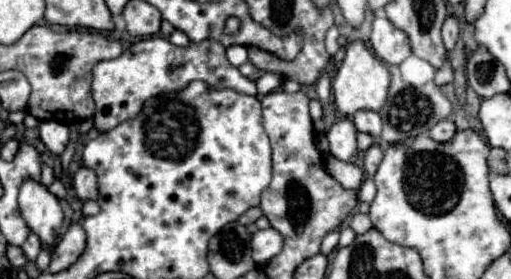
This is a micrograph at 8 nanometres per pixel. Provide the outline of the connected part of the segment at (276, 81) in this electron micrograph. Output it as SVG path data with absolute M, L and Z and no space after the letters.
M264 72L258 80L256 80L256 86L258 86L258 94L260 96L266 96L274 90L278 90L284 82L284 76L282 74L276 74L276 72Z

